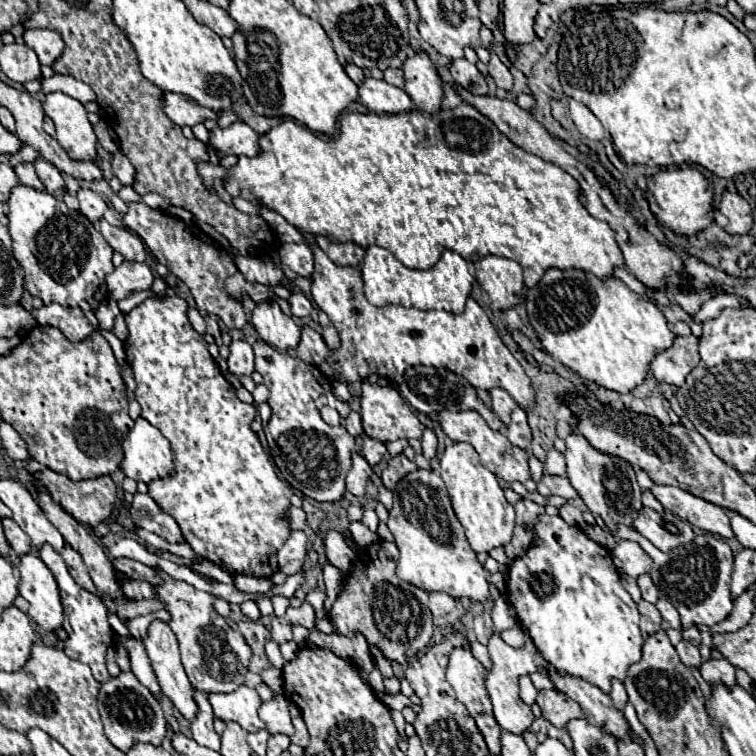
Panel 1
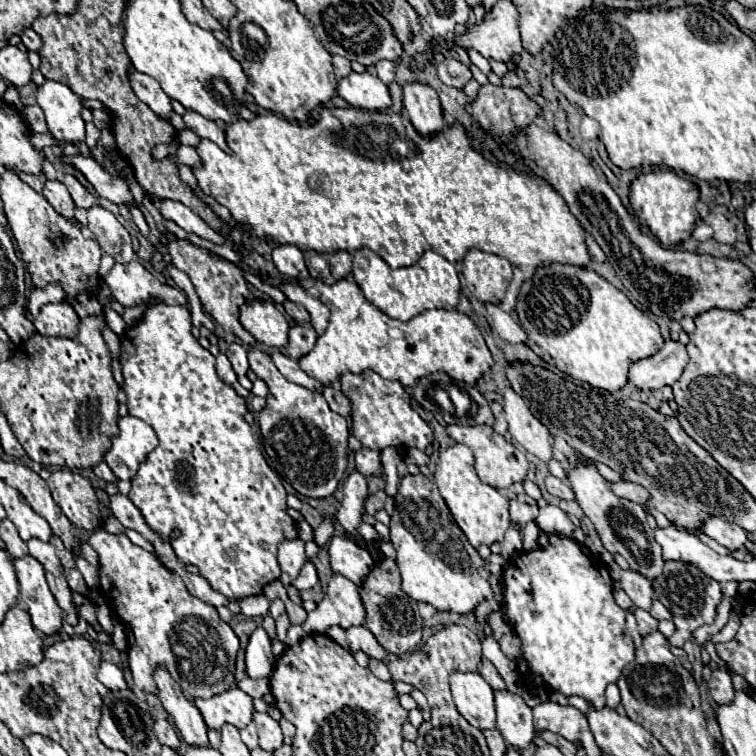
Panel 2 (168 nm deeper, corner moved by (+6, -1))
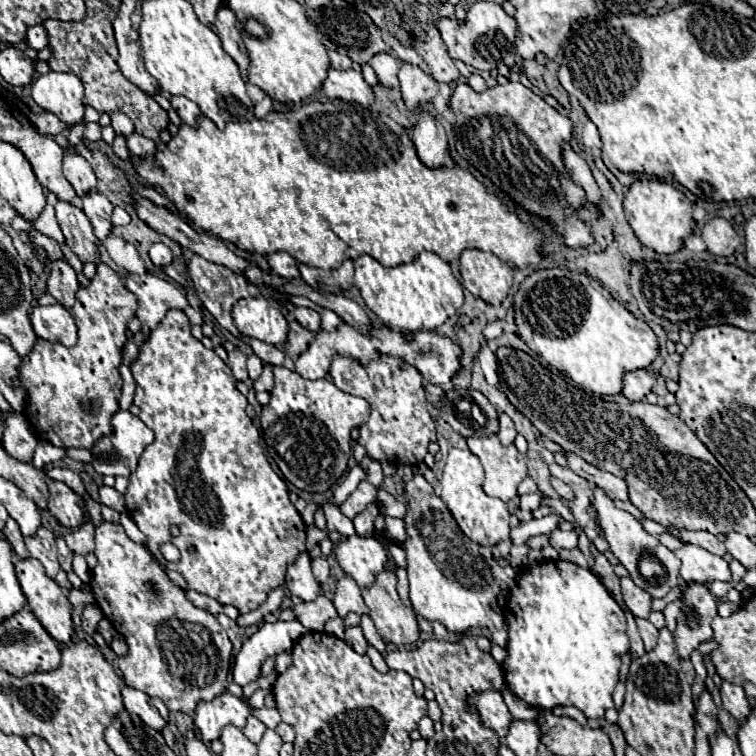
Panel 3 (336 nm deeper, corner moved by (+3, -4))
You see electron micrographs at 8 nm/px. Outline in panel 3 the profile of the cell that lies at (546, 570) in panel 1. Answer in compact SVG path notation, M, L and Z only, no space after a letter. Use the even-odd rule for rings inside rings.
M547 560L547 562L539 562L537 566L527 566L521 574L517 574L515 578L515 586L509 592L507 598L507 612L511 618L509 624L509 642L507 642L507 660L503 664L505 670L505 684L507 688L519 696L521 700L525 700L529 706L533 708L543 708L543 710L551 710L553 706L575 706L579 710L585 712L587 718L603 718L605 710L613 708L613 690L619 682L619 666L621 666L621 656L629 652L629 636L627 636L627 622L625 622L625 614L621 610L621 606L613 600L613 596L607 592L607 588L601 584L601 580L589 570L589 568L581 568L577 564L565 562L565 560Z

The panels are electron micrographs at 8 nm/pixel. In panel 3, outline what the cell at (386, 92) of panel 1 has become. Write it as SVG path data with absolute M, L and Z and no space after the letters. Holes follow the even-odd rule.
M329 68L329 76L323 82L321 90L329 98L341 98L341 100L347 100L347 102L359 102L365 108L375 102L373 88L365 82L361 72L355 72L353 68L345 70L345 72Z

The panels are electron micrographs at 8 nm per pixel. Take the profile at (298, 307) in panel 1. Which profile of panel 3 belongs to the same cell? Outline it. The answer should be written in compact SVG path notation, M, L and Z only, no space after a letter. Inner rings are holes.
M297 306L297 308L293 310L293 316L295 316L295 320L297 320L303 328L307 328L307 330L311 330L311 332L319 332L319 330L321 330L319 314L317 314L315 310L311 310L311 308Z

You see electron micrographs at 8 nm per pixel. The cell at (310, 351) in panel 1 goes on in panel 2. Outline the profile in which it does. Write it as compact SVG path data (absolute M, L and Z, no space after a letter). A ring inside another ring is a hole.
M294 325L294 327L290 329L288 337L290 337L288 355L298 361L300 357L304 357L304 355L314 347L318 335L316 335L316 331L314 331L312 325Z

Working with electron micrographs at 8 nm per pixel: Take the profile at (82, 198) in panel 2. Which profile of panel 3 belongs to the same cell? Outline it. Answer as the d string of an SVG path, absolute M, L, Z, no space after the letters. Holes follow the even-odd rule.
M65 152L63 174L71 182L75 194L79 198L87 196L91 190L97 190L97 180L95 180L95 174L93 174L89 162L75 152Z

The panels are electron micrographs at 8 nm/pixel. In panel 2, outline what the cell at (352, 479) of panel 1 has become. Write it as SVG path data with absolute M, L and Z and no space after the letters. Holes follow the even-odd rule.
M354 471L348 481L344 483L344 499L340 503L340 509L336 513L338 523L346 529L346 533L354 539L360 539L356 533L356 527L362 521L362 511L364 511L364 499L368 497L368 485L366 485L366 477L360 475L358 471Z

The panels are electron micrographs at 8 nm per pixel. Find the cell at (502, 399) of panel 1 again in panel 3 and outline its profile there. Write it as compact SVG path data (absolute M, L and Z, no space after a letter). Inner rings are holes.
M499 414L499 440L503 442L503 446L509 446L513 444L517 432L515 432L515 426L513 426L513 420L507 416L507 414Z

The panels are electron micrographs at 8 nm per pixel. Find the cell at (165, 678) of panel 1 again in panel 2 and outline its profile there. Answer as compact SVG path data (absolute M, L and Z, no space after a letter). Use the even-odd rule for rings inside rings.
M164 667L156 669L154 681L158 685L158 697L164 705L164 709L170 713L174 719L180 737L186 745L190 747L208 747L208 737L206 737L206 723L196 709L196 705L188 699L184 699L180 685L164 671Z

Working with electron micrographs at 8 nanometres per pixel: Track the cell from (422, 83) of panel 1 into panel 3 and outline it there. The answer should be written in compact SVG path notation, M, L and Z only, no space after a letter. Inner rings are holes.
M419 112L419 120L413 126L413 144L421 162L429 168L445 166L451 162L445 128L431 112Z

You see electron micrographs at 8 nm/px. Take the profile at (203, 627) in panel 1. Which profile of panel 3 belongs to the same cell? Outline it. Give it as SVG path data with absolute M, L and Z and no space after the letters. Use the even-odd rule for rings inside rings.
M103 522L95 528L95 556L97 566L91 572L91 592L103 616L115 626L115 630L125 638L129 650L119 658L119 668L127 686L141 690L149 696L157 696L169 710L179 710L193 714L199 700L213 700L225 692L229 660L233 644L227 636L227 630L217 622L217 618L201 608L195 608L185 592L175 586L165 570L155 562L151 552L143 544L129 540L121 524Z

